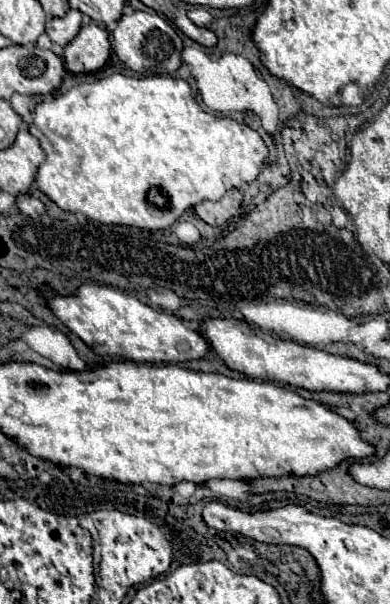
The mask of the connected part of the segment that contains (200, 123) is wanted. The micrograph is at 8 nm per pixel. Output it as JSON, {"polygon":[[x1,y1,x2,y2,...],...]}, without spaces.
{"polygon":[[115,73,115,75,99,79,97,83,81,83,77,87,69,89,67,93,55,97,49,103,39,103,35,109,33,123,29,125,29,131,31,131,31,135,35,135,41,141,41,147,45,149,45,155,47,155,47,159,43,161,43,165,37,171,37,179,35,179,37,189,41,189,51,201,55,201,65,211,83,213,85,217,99,221,99,223,105,223,105,225,135,225,141,229,167,229,189,207,195,207,197,203,201,203,205,199,217,201,227,191,239,189,243,183,255,181,257,175,261,173,261,169,267,165,267,155,269,155,269,151,267,151,267,147,265,147,265,143,257,131,253,131,245,123,237,123,231,117,215,117,213,113,205,113,199,107,197,99,193,97,189,83,185,79,177,79,171,75,125,77,121,73]]}

